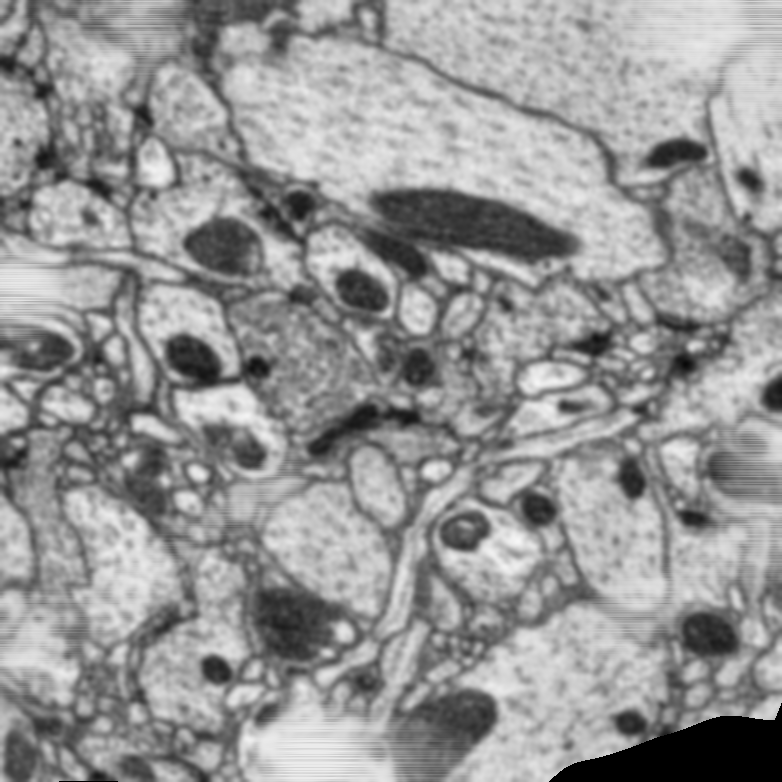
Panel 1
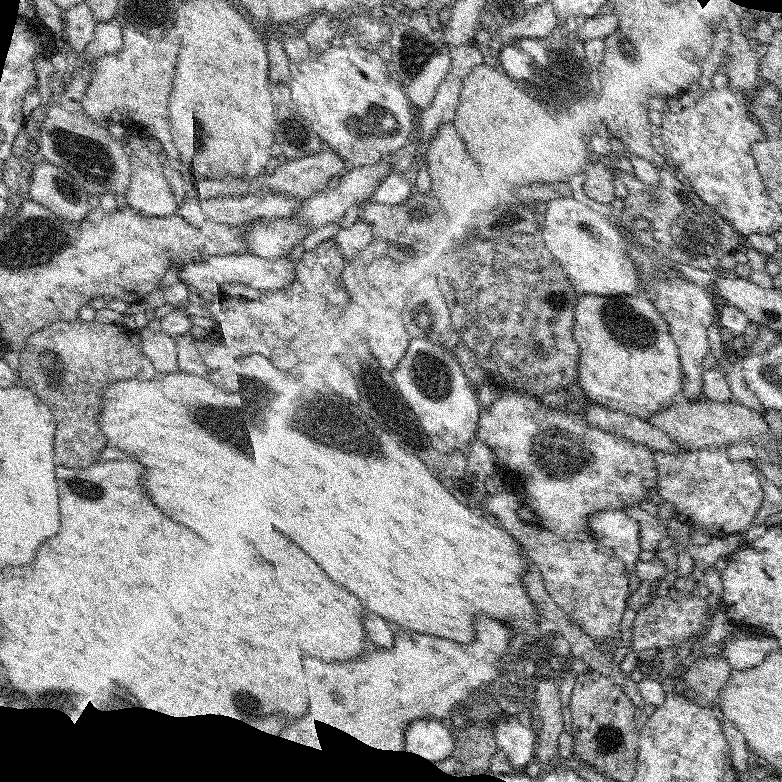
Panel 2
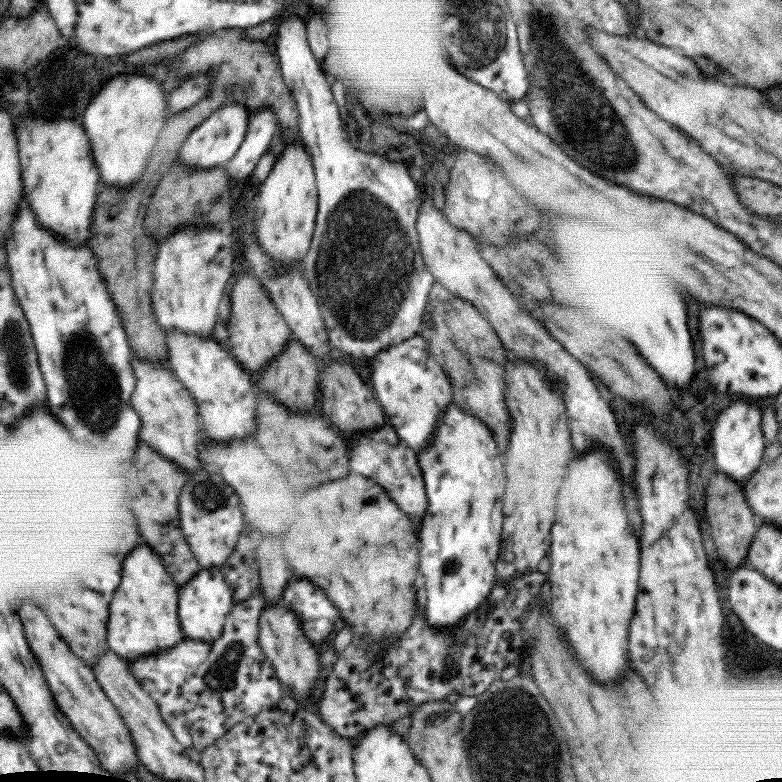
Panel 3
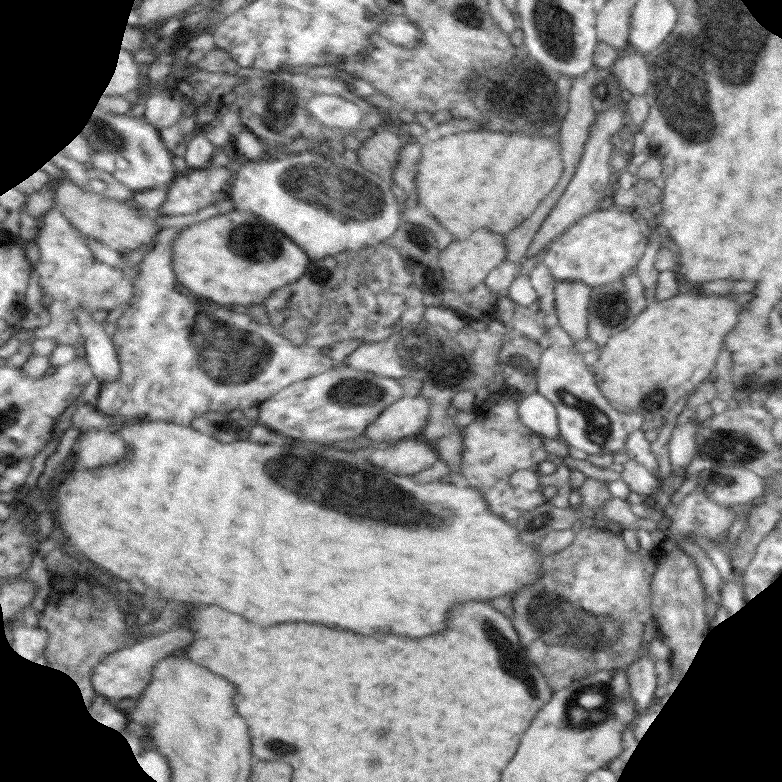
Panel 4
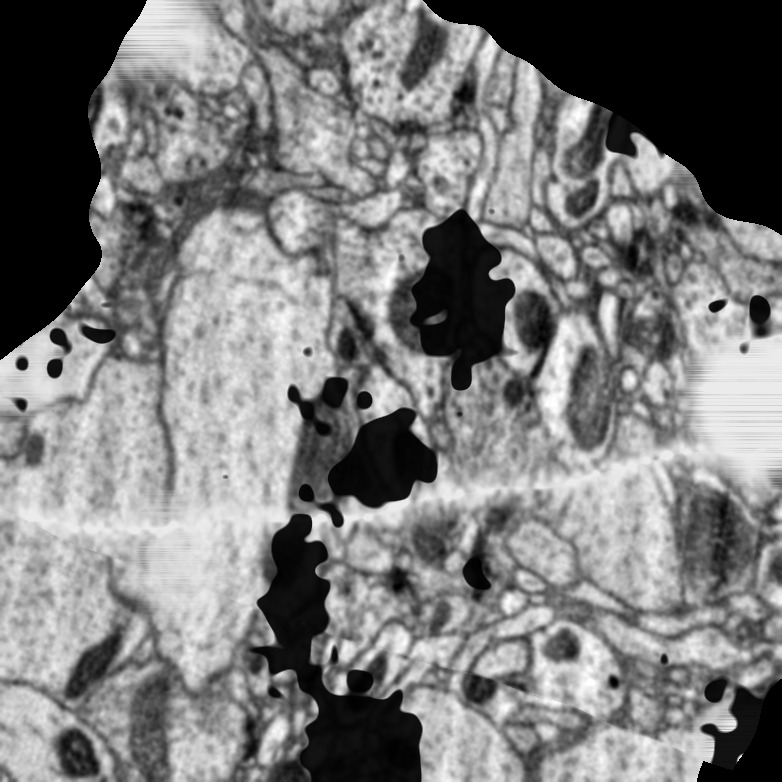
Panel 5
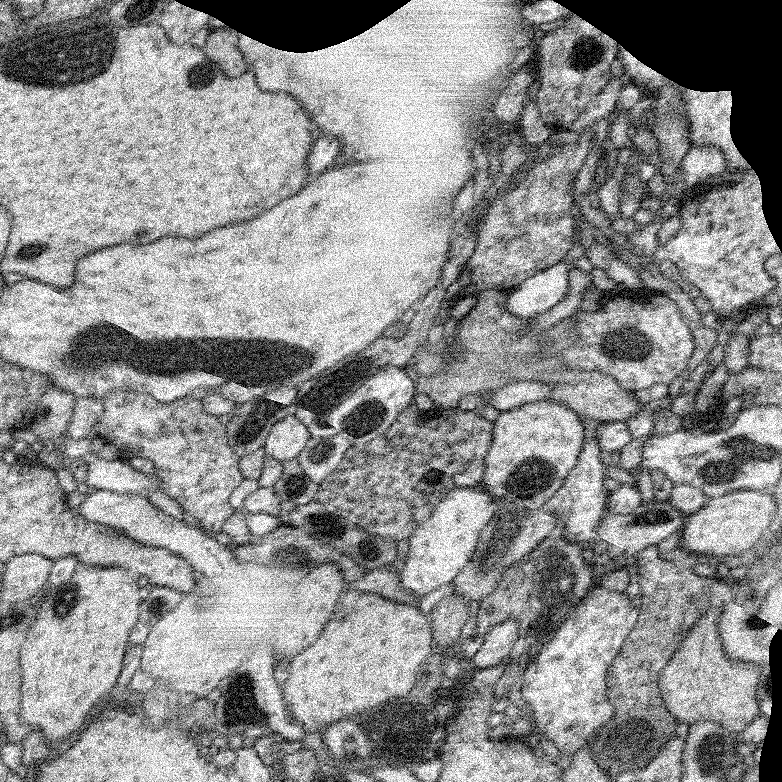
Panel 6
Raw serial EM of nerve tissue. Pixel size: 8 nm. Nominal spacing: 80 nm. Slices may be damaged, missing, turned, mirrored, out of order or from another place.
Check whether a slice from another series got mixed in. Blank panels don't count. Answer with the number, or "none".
3

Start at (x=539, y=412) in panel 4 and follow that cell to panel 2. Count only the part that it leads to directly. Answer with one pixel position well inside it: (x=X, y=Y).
(x=262, y=274)

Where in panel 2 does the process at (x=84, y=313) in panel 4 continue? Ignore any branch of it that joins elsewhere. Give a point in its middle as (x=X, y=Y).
(x=611, y=527)

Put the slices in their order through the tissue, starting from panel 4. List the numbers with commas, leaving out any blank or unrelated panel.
4, 5, 1, 2, 6

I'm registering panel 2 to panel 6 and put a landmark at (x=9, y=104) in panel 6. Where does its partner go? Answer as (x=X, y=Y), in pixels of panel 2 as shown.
(x=39, y=659)

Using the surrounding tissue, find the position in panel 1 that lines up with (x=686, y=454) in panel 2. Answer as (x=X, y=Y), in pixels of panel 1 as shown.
(x=115, y=256)

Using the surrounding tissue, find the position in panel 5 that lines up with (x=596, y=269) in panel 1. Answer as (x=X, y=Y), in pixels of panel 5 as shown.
(x=236, y=646)

